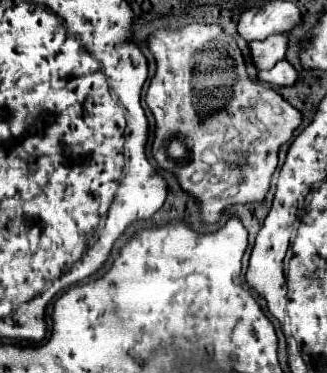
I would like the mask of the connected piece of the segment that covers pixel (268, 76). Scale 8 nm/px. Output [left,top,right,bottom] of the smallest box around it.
[259,60,297,86]

